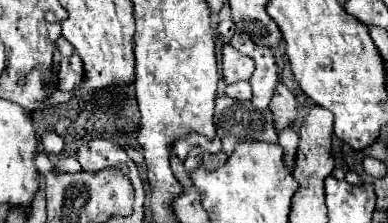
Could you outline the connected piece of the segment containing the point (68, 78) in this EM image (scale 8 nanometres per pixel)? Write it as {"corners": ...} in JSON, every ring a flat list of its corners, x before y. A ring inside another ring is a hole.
{"corners":[[58,42,60,48,60,86,58,90,62,92,70,92,74,90,82,78,84,78,84,70,82,70,82,60,76,54,74,46,68,42]]}

